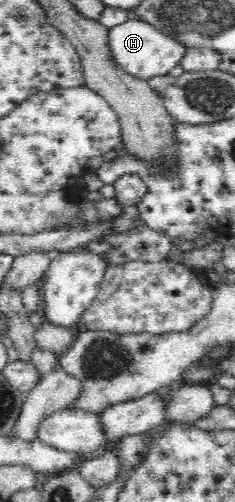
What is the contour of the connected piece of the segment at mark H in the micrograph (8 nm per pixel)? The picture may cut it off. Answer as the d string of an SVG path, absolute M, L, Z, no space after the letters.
M128 20L122 24L106 28L107 51L111 56L110 62L118 67L123 74L130 78L149 81L157 76L166 76L168 72L184 57L186 48L176 40L164 36L154 30L150 24L144 24L138 20Z

